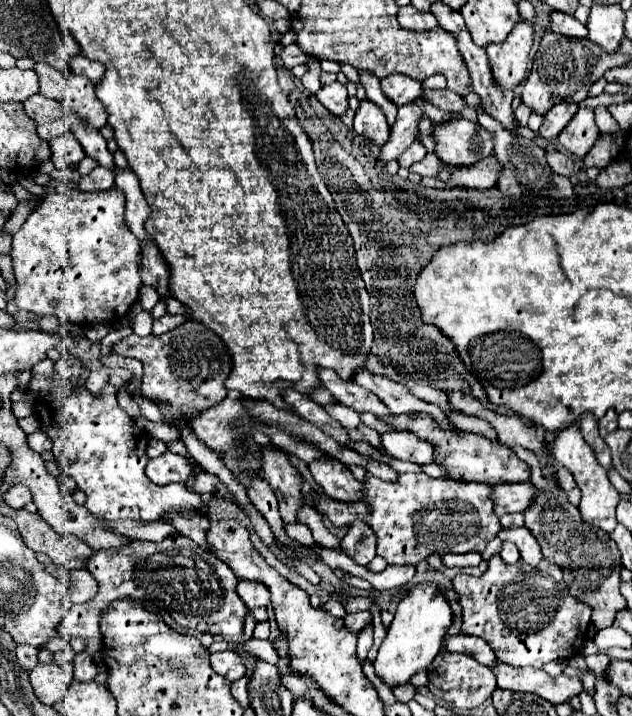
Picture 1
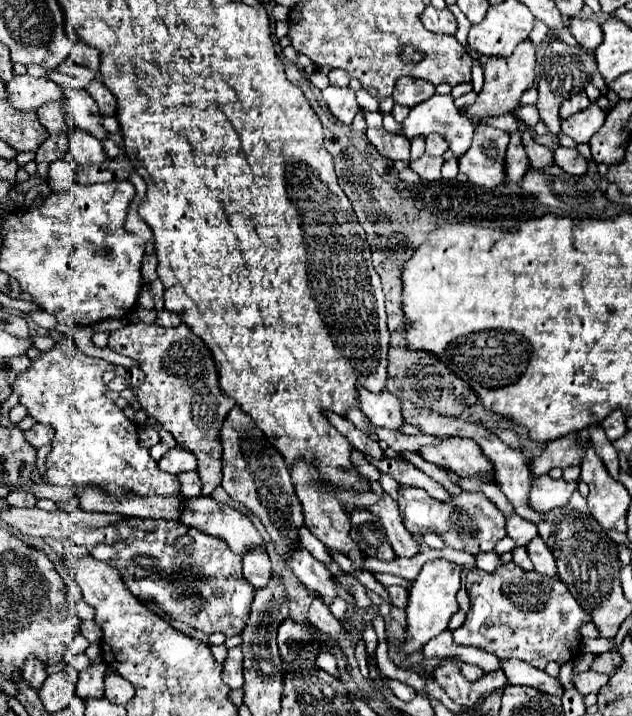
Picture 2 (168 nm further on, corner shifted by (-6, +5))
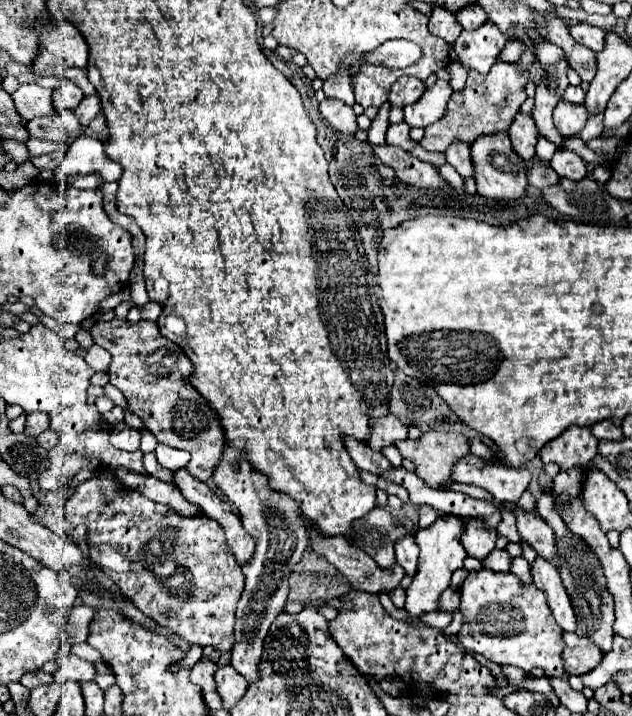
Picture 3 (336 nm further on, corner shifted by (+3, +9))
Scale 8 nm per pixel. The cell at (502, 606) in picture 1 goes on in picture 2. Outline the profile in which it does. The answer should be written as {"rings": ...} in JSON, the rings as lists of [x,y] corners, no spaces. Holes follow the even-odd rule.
{"rings":[[[514,562],[500,566],[500,570],[494,572],[484,572],[478,568],[472,568],[466,574],[466,590],[470,594],[470,610],[466,614],[466,620],[460,628],[456,628],[454,640],[458,644],[466,646],[476,646],[486,652],[492,652],[500,658],[520,658],[528,664],[532,664],[538,670],[544,670],[548,662],[566,662],[570,658],[576,658],[580,652],[580,626],[588,622],[588,612],[576,602],[576,598],[568,592],[564,582],[560,578],[550,580],[550,590],[528,590],[526,580],[524,580],[524,570],[520,570]]]}

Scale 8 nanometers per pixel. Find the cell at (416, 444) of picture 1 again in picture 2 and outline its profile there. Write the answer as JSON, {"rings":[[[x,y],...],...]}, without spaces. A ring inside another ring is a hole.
{"rings":[[[444,436],[440,438],[438,446],[426,446],[424,450],[420,450],[420,456],[432,464],[446,466],[458,476],[466,478],[472,478],[478,472],[494,472],[480,446],[474,440],[460,436]]]}

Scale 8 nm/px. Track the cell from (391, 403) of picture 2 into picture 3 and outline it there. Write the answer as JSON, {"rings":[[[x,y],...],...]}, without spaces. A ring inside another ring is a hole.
{"rings":[[[387,414],[385,418],[371,420],[371,450],[381,452],[385,446],[393,446],[401,440],[407,440],[407,426],[401,424],[397,416]]]}

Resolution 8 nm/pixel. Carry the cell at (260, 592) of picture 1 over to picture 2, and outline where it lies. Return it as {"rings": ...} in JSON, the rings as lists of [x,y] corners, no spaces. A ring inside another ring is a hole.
{"rings":[[[252,550],[244,554],[244,578],[254,586],[254,588],[264,588],[270,578],[272,578],[272,568],[266,552]]]}

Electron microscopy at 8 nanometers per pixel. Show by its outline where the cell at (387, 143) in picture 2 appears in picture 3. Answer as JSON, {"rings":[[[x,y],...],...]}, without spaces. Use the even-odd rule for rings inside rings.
{"rings":[[[373,146],[373,154],[385,164],[391,166],[397,174],[397,178],[409,186],[415,188],[423,188],[423,190],[453,190],[449,186],[447,180],[443,180],[443,176],[439,174],[439,168],[429,164],[429,162],[421,162],[419,158],[409,156],[405,150],[397,148],[397,146]]]}

